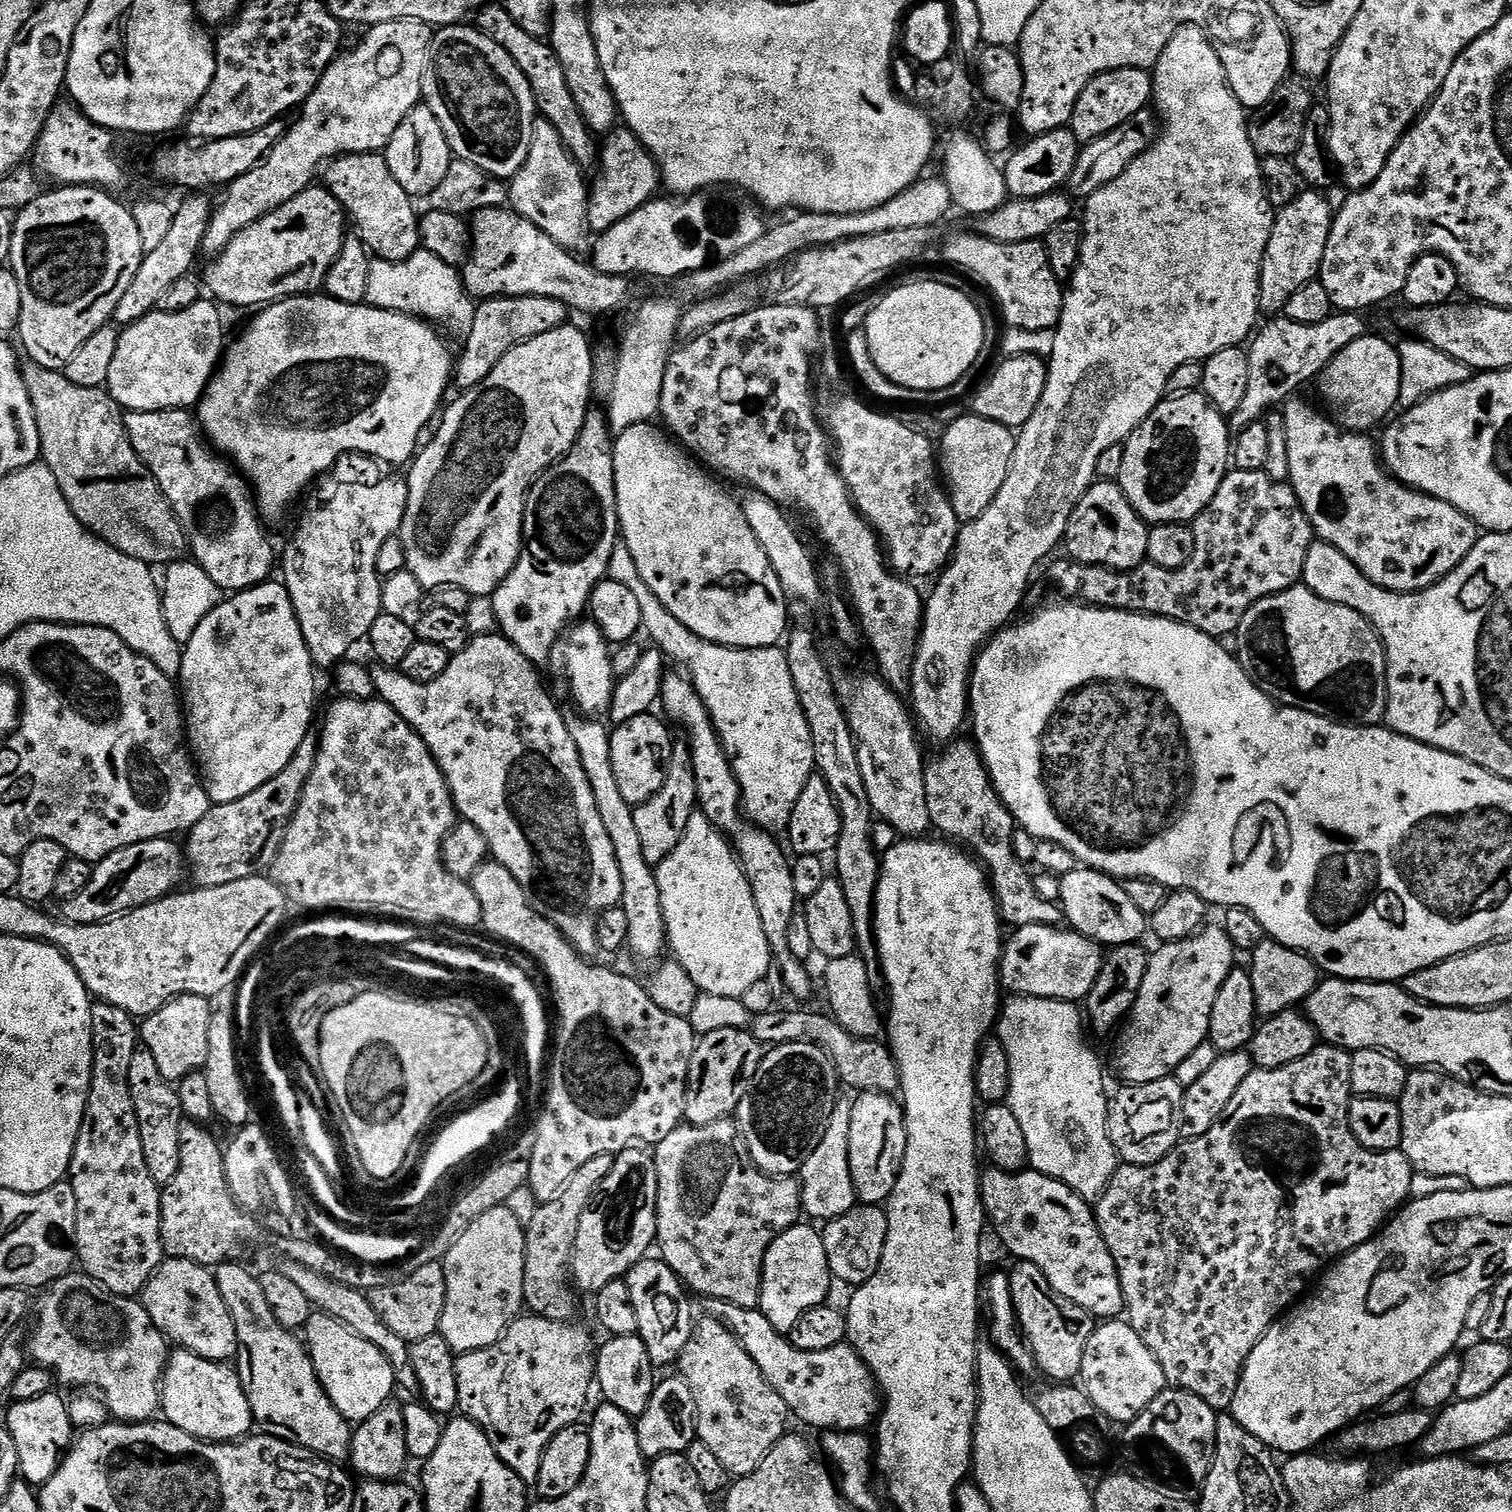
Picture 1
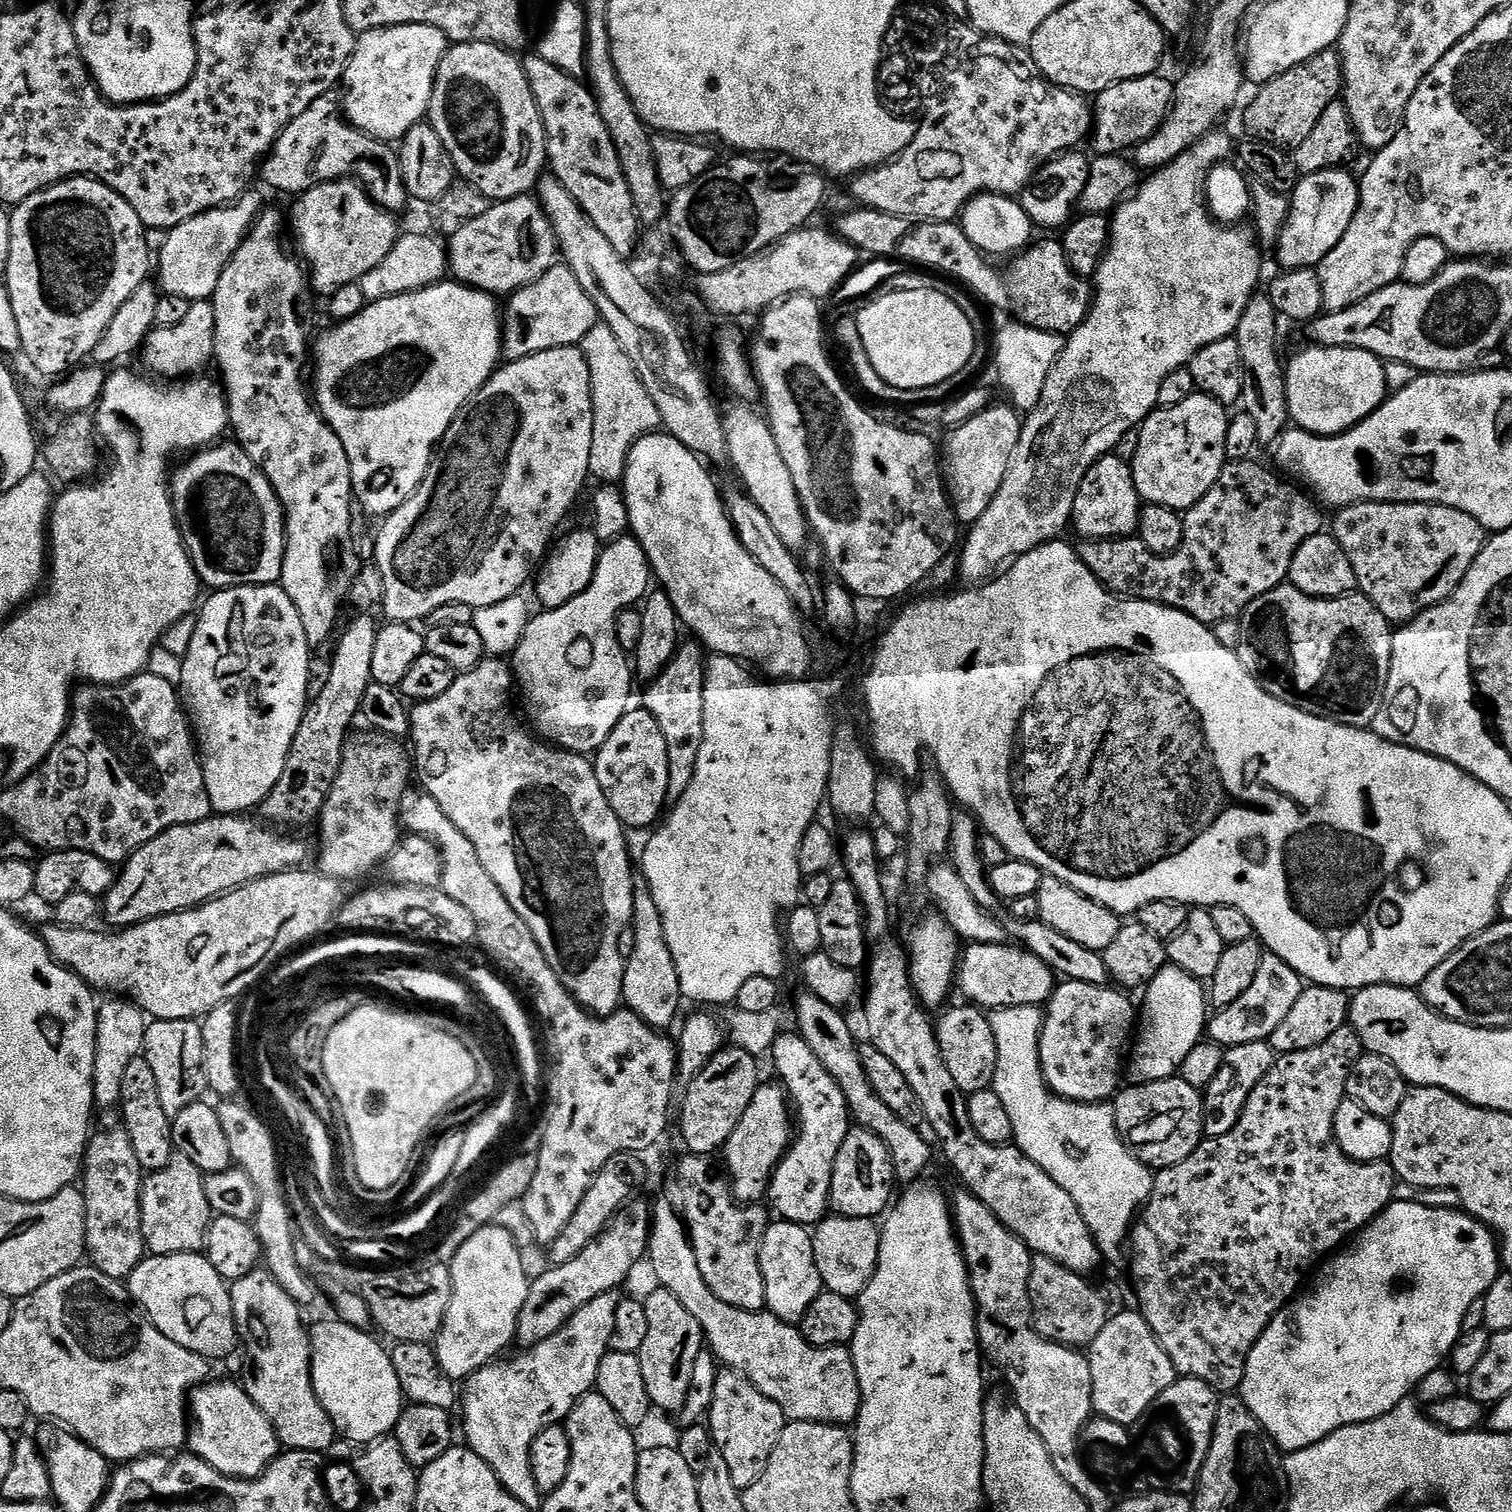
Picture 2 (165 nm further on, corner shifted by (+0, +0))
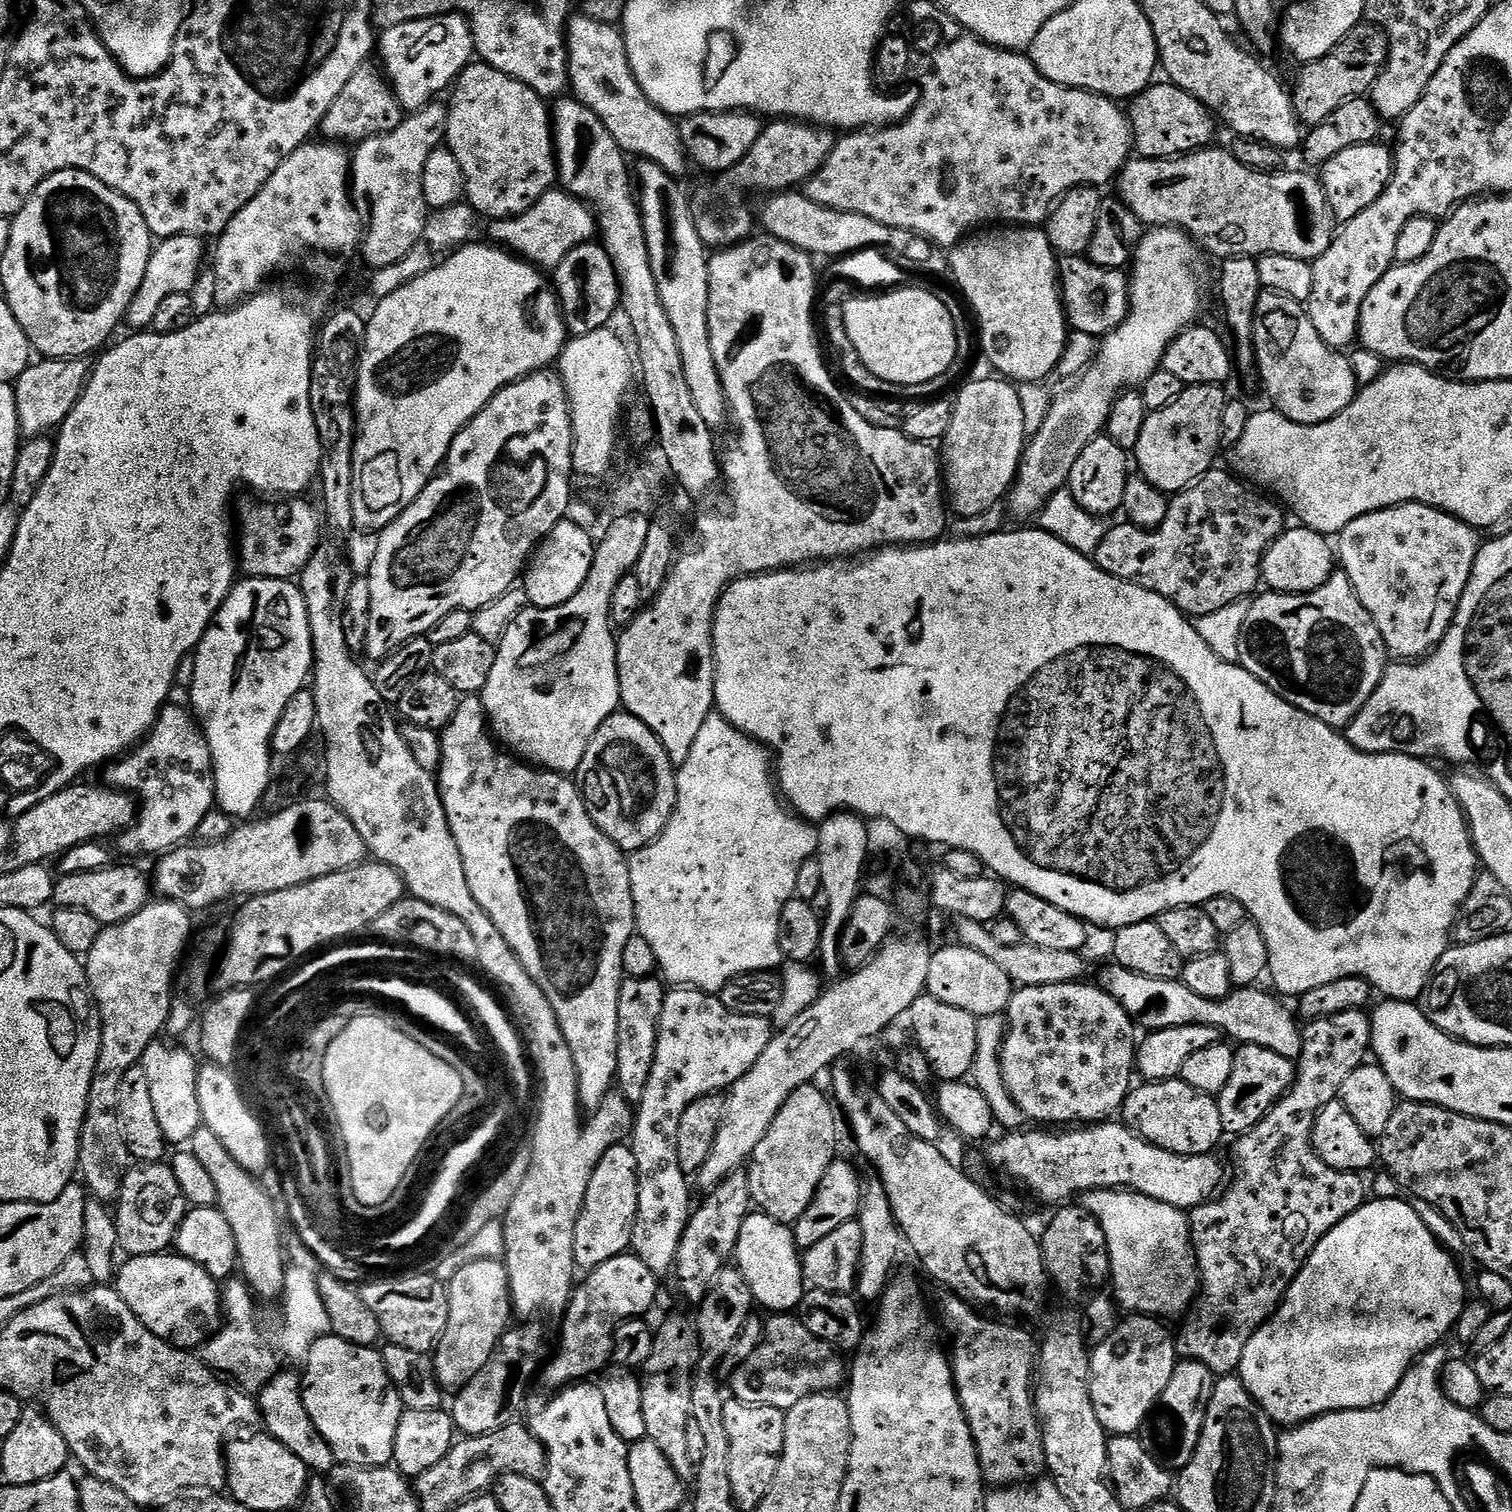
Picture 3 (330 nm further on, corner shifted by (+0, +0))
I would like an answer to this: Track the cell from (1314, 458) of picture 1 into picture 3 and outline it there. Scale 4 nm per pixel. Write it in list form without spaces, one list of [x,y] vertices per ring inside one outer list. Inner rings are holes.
[[[1399,504],[1383,508],[1362,518],[1338,533],[1338,564],[1348,575],[1362,606],[1374,618],[1384,639],[1389,657],[1400,662],[1416,662],[1433,652],[1442,642],[1460,605],[1466,582],[1480,552],[1481,533],[1457,516],[1425,504]]]

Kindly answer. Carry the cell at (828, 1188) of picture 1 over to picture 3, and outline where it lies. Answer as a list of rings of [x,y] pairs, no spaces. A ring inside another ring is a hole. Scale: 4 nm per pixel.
[[[815,1083],[798,1086],[798,1090],[786,1098],[786,1106],[778,1110],[778,1118],[770,1122],[766,1138],[758,1142],[758,1150],[754,1150],[746,1165],[751,1203],[770,1218],[789,1226],[806,1214],[806,1206],[814,1202],[818,1186],[822,1186],[822,1178],[826,1178],[826,1170],[830,1170],[838,1156],[836,1135],[841,1124],[838,1109],[833,1097],[825,1089],[824,1093],[816,1087]]]

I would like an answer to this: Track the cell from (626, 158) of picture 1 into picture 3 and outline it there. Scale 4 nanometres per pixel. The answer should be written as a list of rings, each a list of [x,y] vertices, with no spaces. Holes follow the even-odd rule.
[[[695,112],[679,121],[684,153],[689,161],[704,172],[723,174],[731,172],[754,147],[754,142],[764,133],[766,124],[754,112]]]

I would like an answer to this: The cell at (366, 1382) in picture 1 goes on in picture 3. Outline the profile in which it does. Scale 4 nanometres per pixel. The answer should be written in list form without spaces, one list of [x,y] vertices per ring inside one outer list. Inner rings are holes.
[[[329,1334],[314,1342],[302,1367],[304,1367],[302,1387],[306,1414],[314,1418],[318,1434],[326,1438],[328,1452],[336,1455],[344,1466],[383,1468],[391,1465],[394,1434],[398,1434],[398,1422],[406,1409],[394,1382],[390,1382],[390,1374],[386,1374],[383,1355],[375,1347],[355,1345],[354,1342],[344,1341],[336,1335]]]

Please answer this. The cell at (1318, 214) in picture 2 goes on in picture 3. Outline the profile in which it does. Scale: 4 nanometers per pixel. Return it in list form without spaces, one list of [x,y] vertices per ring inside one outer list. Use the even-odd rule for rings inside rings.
[[[1373,142],[1362,146],[1350,146],[1350,150],[1342,150],[1342,154],[1330,158],[1323,168],[1319,169],[1318,179],[1326,190],[1326,198],[1332,207],[1337,221],[1343,222],[1362,214],[1366,206],[1374,206],[1384,193],[1384,188],[1392,177],[1393,149],[1384,142]]]

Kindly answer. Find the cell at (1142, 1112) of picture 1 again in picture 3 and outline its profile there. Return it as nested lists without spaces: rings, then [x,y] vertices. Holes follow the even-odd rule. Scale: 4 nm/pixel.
[[[1179,1078],[1137,1083],[1124,1099],[1122,1120],[1146,1142],[1183,1156],[1215,1153],[1220,1139],[1226,1136],[1222,1114],[1218,1114],[1217,1097],[1194,1090],[1194,1086]]]

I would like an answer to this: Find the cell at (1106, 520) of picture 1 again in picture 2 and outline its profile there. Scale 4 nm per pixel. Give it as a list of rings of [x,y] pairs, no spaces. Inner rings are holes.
[[[1109,454],[1094,462],[1078,486],[1072,507],[1071,527],[1084,540],[1119,540],[1128,538],[1139,529],[1142,501],[1134,486],[1134,474],[1129,461]]]

